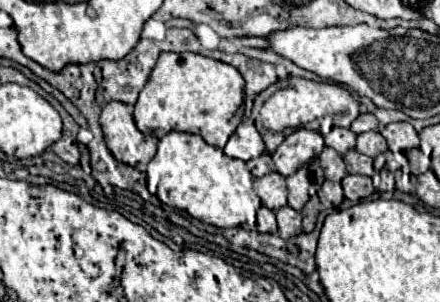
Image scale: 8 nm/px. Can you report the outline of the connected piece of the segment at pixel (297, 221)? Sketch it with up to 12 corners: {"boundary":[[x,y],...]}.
{"boundary":[[290,206],[276,210],[278,236],[288,240],[302,232],[302,214]]}

